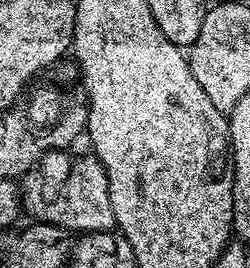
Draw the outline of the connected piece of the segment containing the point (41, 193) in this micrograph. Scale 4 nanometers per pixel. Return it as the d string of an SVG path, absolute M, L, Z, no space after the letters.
M46 153L40 159L39 168L30 170L20 179L24 213L30 214L30 219L55 224L70 232L104 234L112 231L115 223L111 208L111 192L103 164L96 156L77 158L69 170L69 175L61 182L61 158L57 154L60 153Z

